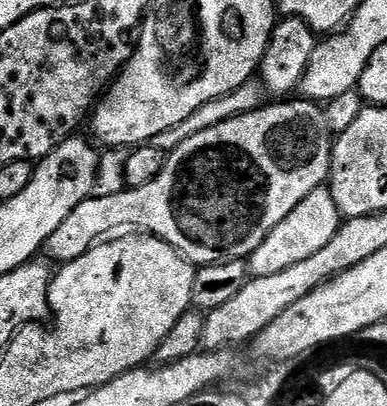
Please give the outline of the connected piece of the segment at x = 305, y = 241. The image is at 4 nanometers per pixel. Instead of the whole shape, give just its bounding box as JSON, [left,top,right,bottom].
[248,187,344,277]

